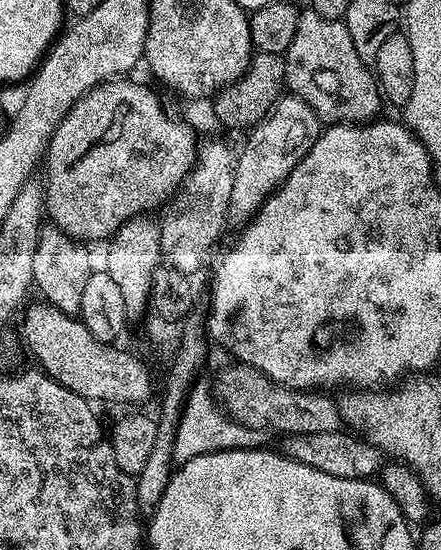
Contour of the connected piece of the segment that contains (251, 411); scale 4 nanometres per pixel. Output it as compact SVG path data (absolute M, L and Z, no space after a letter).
M239 362L231 365L220 376L215 391L218 393L219 403L231 419L237 424L246 426L247 428L262 428L280 432L279 434L287 434L290 436L305 436L306 434L330 434L331 432L339 432L342 428L342 417L340 415L340 406L335 399L331 400L331 395L321 394L316 390L301 390L298 388L287 388L278 382L274 382L266 374L262 374L257 368L252 368L248 364Z

